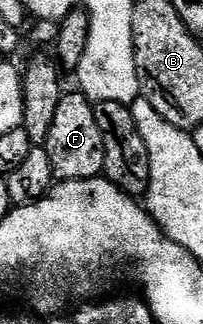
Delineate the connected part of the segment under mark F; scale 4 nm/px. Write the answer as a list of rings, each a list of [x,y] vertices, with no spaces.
[[[80,91],[63,94],[44,146],[52,163],[55,180],[59,182],[93,179],[103,172],[103,137],[97,128],[94,106]]]

